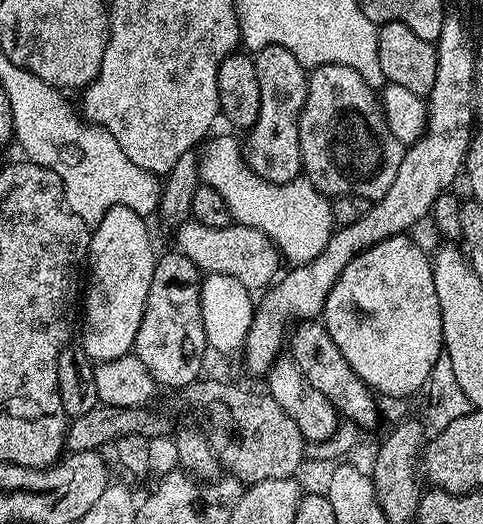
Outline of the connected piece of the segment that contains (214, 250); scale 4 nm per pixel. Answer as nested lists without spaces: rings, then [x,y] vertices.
[[[184,222],[177,228],[180,229],[176,232],[175,247],[182,254],[186,254],[190,262],[199,266],[201,273],[226,274],[230,278],[238,278],[238,282],[242,282],[242,286],[249,290],[264,290],[277,279],[281,271],[280,249],[272,243],[270,237],[262,234],[262,230],[254,230],[250,226],[242,226],[235,222],[221,228]]]

